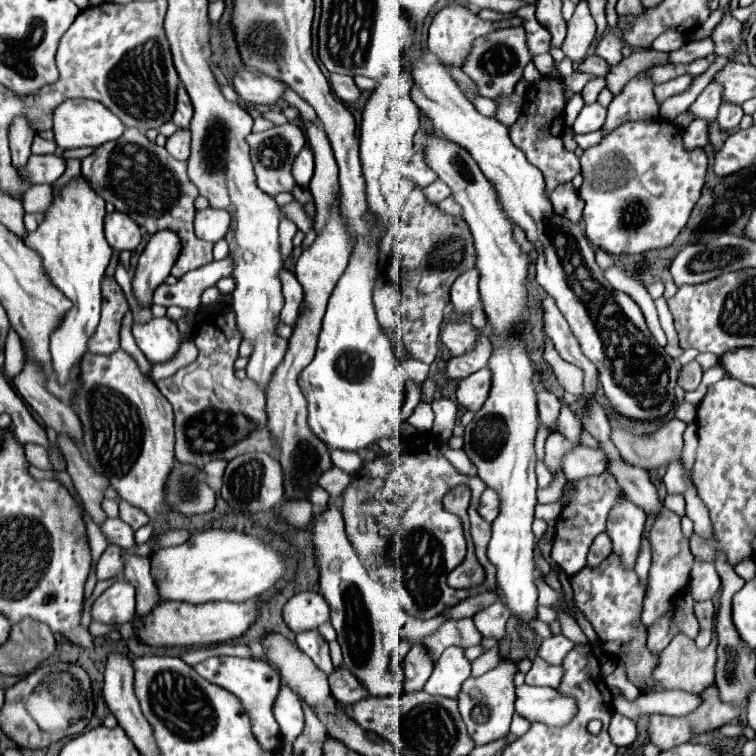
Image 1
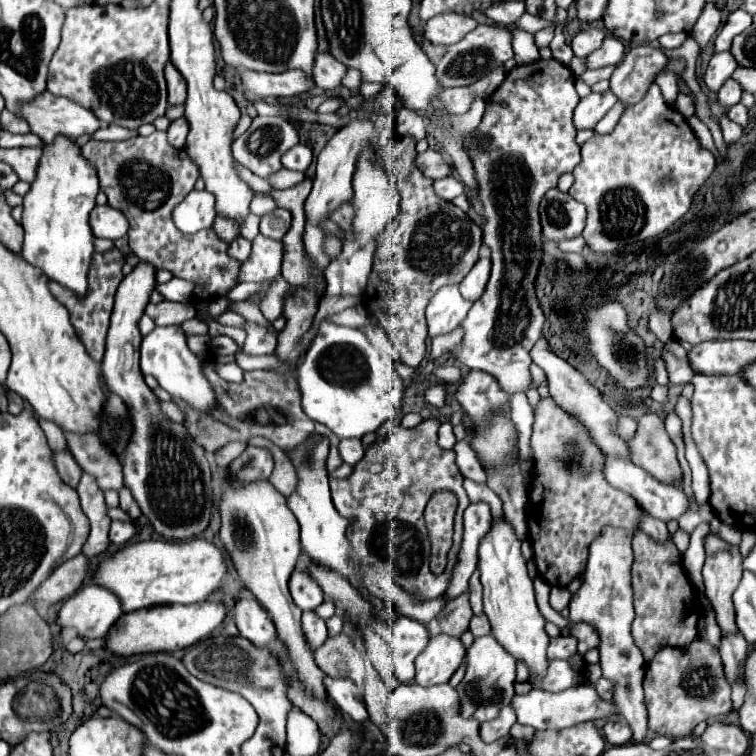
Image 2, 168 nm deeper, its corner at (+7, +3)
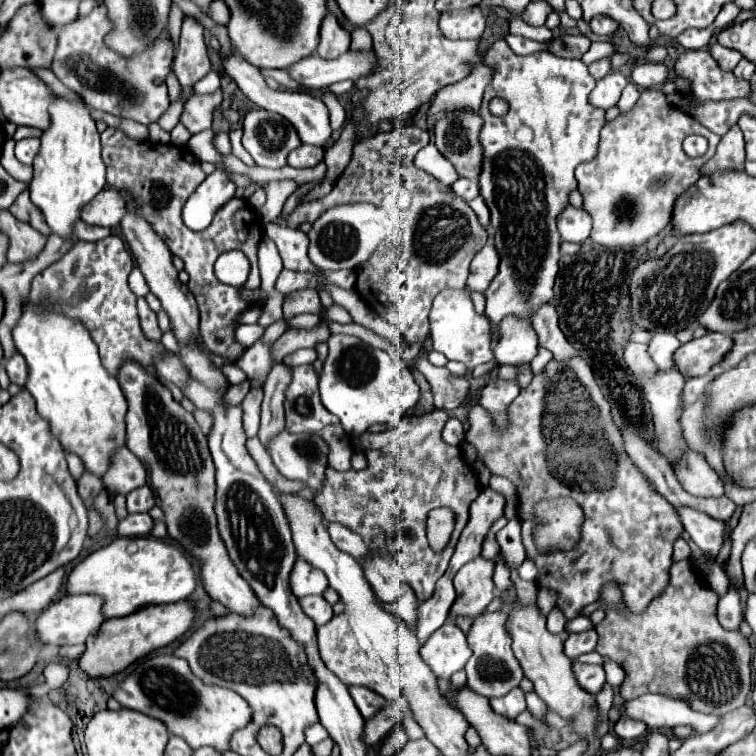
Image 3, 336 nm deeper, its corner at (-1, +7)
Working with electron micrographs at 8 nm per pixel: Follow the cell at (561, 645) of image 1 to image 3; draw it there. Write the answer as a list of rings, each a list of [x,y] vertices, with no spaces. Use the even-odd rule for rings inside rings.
[[[593,629],[583,631],[583,633],[571,633],[571,635],[567,635],[567,639],[563,643],[565,655],[571,659],[577,659],[579,655],[595,651],[595,645],[597,645],[597,633]]]

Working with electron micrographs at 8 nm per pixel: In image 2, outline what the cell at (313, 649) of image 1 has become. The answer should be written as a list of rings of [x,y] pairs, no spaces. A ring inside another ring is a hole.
[[[315,611],[303,613],[303,631],[305,631],[307,643],[311,645],[313,651],[327,639],[327,627],[325,627],[325,621],[323,621]]]

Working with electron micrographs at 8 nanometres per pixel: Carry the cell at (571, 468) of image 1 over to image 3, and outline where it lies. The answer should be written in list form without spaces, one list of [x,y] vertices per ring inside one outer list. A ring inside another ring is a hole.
[[[675,505],[673,509],[677,511],[677,515],[679,515],[681,523],[683,523],[683,529],[691,535],[691,539],[695,541],[695,545],[703,553],[717,555],[719,549],[721,549],[721,545],[723,545],[725,523],[709,517],[703,511],[687,507],[687,505]]]

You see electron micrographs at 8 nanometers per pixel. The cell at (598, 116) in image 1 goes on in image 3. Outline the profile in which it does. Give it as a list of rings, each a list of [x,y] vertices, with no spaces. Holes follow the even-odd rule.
[[[615,71],[615,73],[607,75],[605,79],[597,81],[597,87],[589,95],[589,103],[593,107],[611,109],[611,107],[617,105],[619,97],[621,97],[621,91],[625,89],[625,85],[627,85],[627,79],[619,71]]]

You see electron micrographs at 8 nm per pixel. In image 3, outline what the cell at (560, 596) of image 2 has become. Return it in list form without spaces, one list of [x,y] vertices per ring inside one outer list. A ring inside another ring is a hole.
[[[557,607],[557,609],[551,609],[551,613],[547,615],[547,629],[551,631],[551,633],[561,633],[563,631],[563,627],[565,627],[565,615],[563,615],[563,611]]]

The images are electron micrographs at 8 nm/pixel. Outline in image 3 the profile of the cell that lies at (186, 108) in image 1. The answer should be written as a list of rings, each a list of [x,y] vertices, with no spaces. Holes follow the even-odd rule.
[[[185,17],[181,39],[175,51],[173,73],[179,79],[181,87],[193,87],[209,71],[211,63],[207,55],[207,45],[203,41],[203,27],[191,17]]]

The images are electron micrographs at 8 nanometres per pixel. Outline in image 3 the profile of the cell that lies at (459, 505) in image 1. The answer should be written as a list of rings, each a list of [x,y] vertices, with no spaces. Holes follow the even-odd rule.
[[[437,507],[429,513],[427,519],[427,539],[435,553],[441,553],[449,543],[449,537],[455,527],[455,513],[447,507]]]

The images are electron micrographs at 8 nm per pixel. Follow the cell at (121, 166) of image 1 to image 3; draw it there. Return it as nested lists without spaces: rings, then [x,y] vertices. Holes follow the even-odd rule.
[[[105,129],[101,133],[101,153],[103,153],[103,163],[107,165],[107,183],[121,193],[127,193],[131,197],[131,203],[135,205],[135,213],[153,227],[153,231],[167,243],[173,255],[183,259],[185,271],[191,277],[187,287],[195,295],[201,311],[199,331],[207,349],[223,357],[243,355],[243,349],[235,345],[231,333],[235,331],[233,319],[241,309],[245,309],[245,303],[239,299],[239,291],[235,287],[217,281],[217,277],[213,275],[213,263],[223,251],[239,249],[251,261],[251,273],[245,287],[257,289],[261,285],[259,267],[257,267],[257,245],[261,241],[259,215],[253,209],[249,209],[241,199],[231,199],[219,211],[219,215],[209,225],[209,229],[195,233],[187,229],[181,221],[183,203],[205,179],[199,159],[193,153],[177,145],[137,141],[117,129]]]

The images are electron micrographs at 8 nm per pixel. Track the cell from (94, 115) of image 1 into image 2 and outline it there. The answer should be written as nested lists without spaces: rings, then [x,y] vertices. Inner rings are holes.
[[[43,91],[31,105],[23,105],[21,117],[29,123],[31,133],[45,143],[51,143],[57,135],[77,139],[79,135],[91,135],[99,129],[99,119],[89,109],[49,91]]]

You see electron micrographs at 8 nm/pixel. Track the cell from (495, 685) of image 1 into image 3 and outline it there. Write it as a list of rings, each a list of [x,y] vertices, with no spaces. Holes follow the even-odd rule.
[[[501,611],[495,613],[481,613],[475,617],[471,631],[467,633],[467,643],[473,651],[471,659],[465,665],[467,671],[467,687],[471,687],[475,693],[483,697],[503,697],[511,689],[519,687],[523,679],[523,669],[519,661],[515,661],[515,655],[511,651],[511,637],[505,633],[507,615]]]

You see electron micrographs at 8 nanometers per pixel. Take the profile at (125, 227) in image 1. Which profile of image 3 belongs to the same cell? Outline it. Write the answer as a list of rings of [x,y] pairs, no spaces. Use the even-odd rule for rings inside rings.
[[[103,189],[91,205],[83,207],[83,221],[89,225],[101,227],[119,227],[121,219],[125,217],[125,199],[117,189]]]

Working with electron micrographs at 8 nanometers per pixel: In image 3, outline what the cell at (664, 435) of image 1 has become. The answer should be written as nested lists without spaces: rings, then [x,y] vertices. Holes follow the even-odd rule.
[[[685,451],[677,461],[673,461],[673,473],[683,489],[697,497],[721,497],[723,495],[723,481],[719,475],[709,467],[709,463],[693,453]]]

